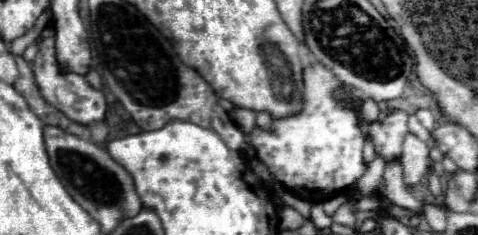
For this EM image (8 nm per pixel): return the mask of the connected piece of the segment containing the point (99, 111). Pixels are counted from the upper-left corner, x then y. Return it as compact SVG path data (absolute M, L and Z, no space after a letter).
M48 25L48 27L42 31L42 39L44 39L44 41L42 41L42 45L40 45L40 51L38 51L38 55L36 55L34 69L32 69L42 97L44 97L50 105L54 105L56 109L60 109L66 117L70 117L72 121L76 121L76 123L80 123L80 125L104 123L106 109L108 109L104 93L92 89L82 75L62 73L62 71L58 69L58 63L56 63L56 57L54 57L54 29L52 29L52 25Z

